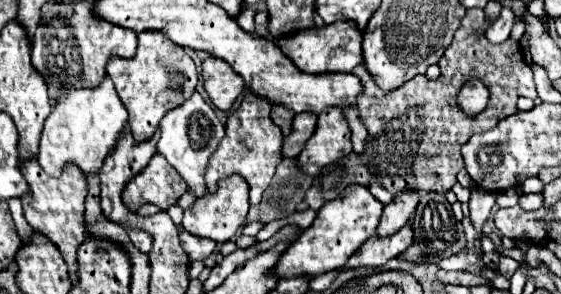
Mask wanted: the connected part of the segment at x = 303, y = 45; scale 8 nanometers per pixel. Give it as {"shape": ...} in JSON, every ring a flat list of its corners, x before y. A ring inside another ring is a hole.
{"shape":[[336,22,322,28,314,26,308,30,298,30,292,36,276,40,276,44,294,62,294,66,306,74,352,72,354,66,362,64,362,34,352,22]]}

